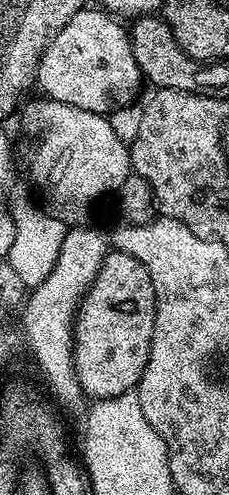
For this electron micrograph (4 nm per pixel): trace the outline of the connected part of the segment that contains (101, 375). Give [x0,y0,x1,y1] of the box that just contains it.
[73,250,156,399]

